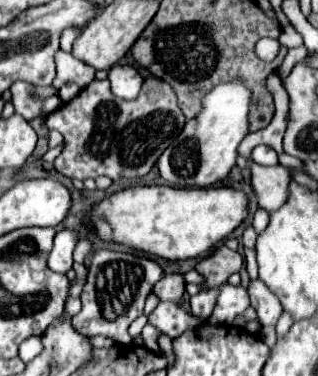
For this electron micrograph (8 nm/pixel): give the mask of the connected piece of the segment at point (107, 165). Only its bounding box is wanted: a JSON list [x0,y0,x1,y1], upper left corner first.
[45,77,185,181]

